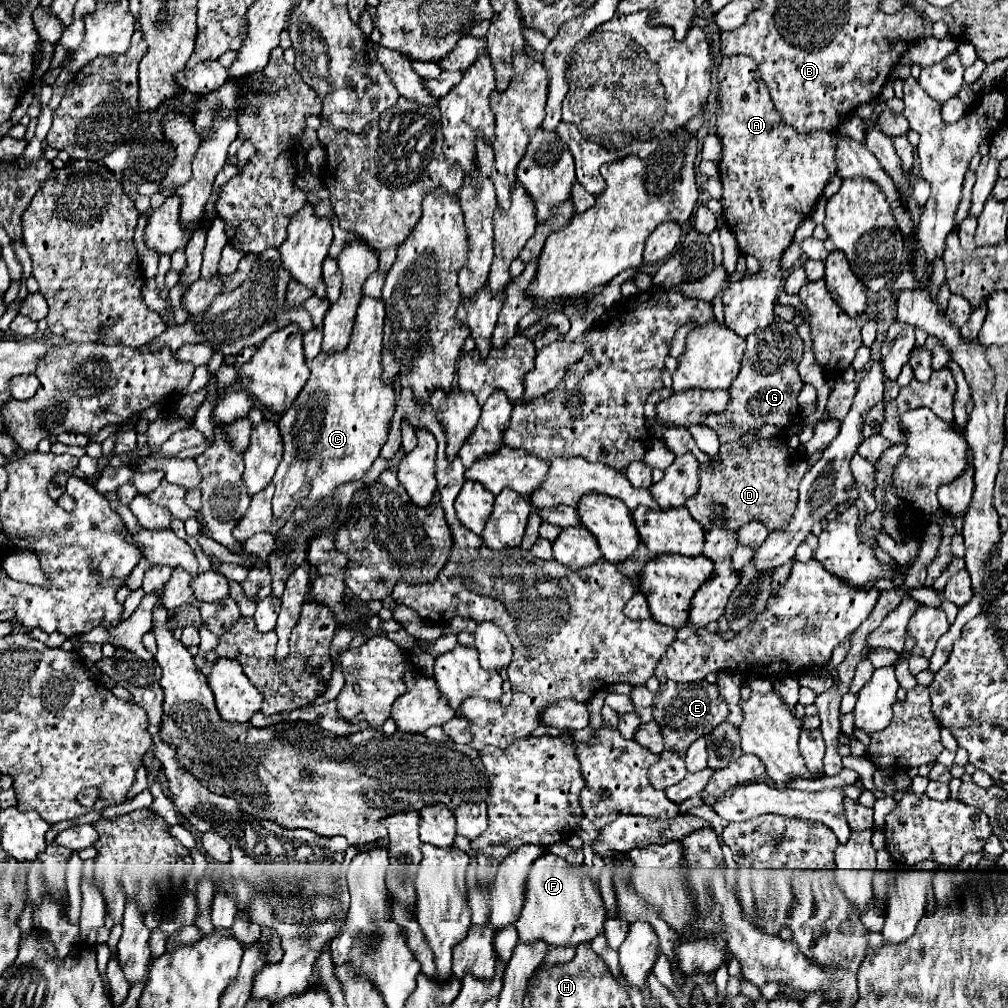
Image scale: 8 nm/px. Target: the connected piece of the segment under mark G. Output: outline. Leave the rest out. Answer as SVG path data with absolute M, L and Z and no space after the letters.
M772 323L768 329L760 329L746 337L746 351L742 359L742 367L738 377L730 385L730 403L724 413L708 413L702 421L708 429L712 429L720 443L738 441L742 435L750 431L758 431L764 425L776 425L784 429L798 415L796 397L802 389L802 379L798 375L798 363L802 359L802 339L792 323Z

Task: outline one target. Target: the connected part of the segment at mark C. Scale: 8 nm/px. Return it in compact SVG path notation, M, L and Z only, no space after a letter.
M362 297L358 305L358 315L352 331L352 339L348 347L340 353L320 353L318 357L308 361L310 367L310 379L300 391L300 397L292 403L292 407L282 415L278 421L282 439L284 439L284 455L282 461L274 473L272 483L276 485L274 491L274 517L278 519L284 507L294 503L292 495L308 483L310 495L302 499L298 505L304 509L312 509L316 501L328 499L334 495L336 487L358 481L362 475L372 467L374 459L380 453L380 445L384 445L384 437L388 437L388 425L394 415L394 387L392 383L382 383L382 327L384 327L384 301L382 299L372 299L372 297Z

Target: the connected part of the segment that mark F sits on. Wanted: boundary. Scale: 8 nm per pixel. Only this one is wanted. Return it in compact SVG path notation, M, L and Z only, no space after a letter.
M546 853L538 857L530 869L526 881L526 899L518 921L512 925L518 931L520 941L542 939L548 945L560 947L562 943L588 943L604 931L606 911L600 893L592 885L590 877L582 871L570 867L564 859Z

